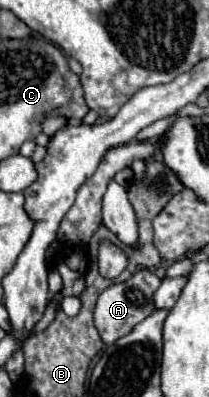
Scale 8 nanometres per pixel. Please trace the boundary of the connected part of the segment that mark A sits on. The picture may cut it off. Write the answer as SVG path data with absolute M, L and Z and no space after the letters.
M144 268L132 274L126 282L112 284L100 294L96 302L96 310L94 310L94 326L100 332L100 338L104 344L114 344L118 338L130 334L136 324L140 324L144 318L148 318L156 310L154 292L158 290L158 286L160 286L160 278L148 268Z

